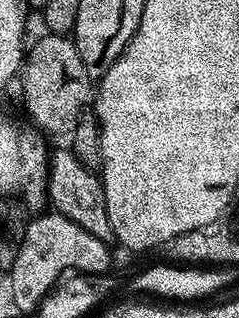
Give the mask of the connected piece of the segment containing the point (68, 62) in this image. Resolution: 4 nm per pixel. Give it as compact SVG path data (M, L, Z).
M44 33L33 47L31 44L22 64L19 83L24 90L24 107L33 119L29 120L49 136L71 136L81 115L85 114L87 107L84 106L87 103L89 106L94 95L94 80L86 73L86 65L82 65L76 44L68 35Z

